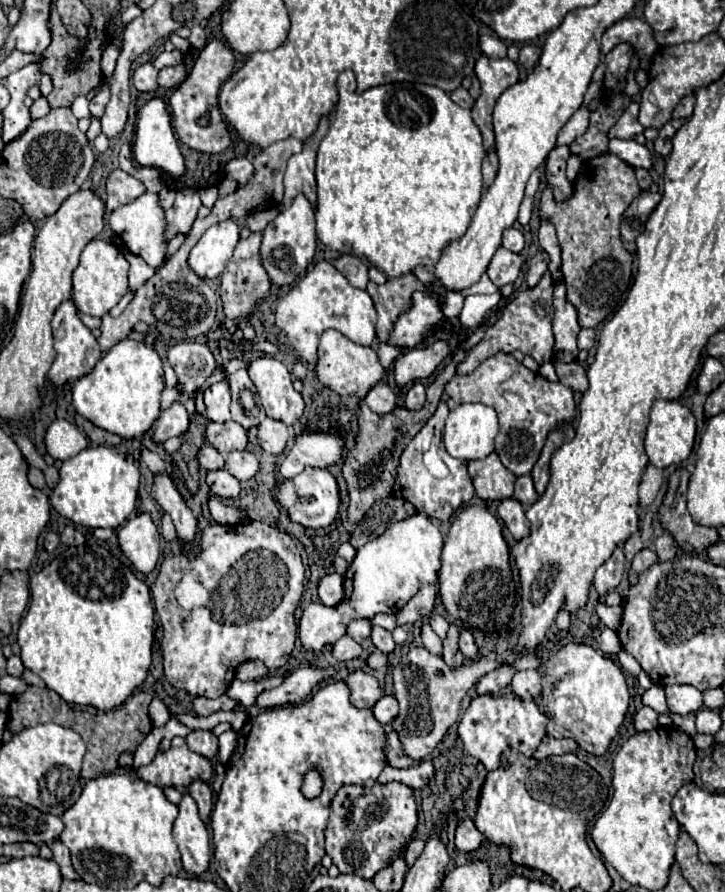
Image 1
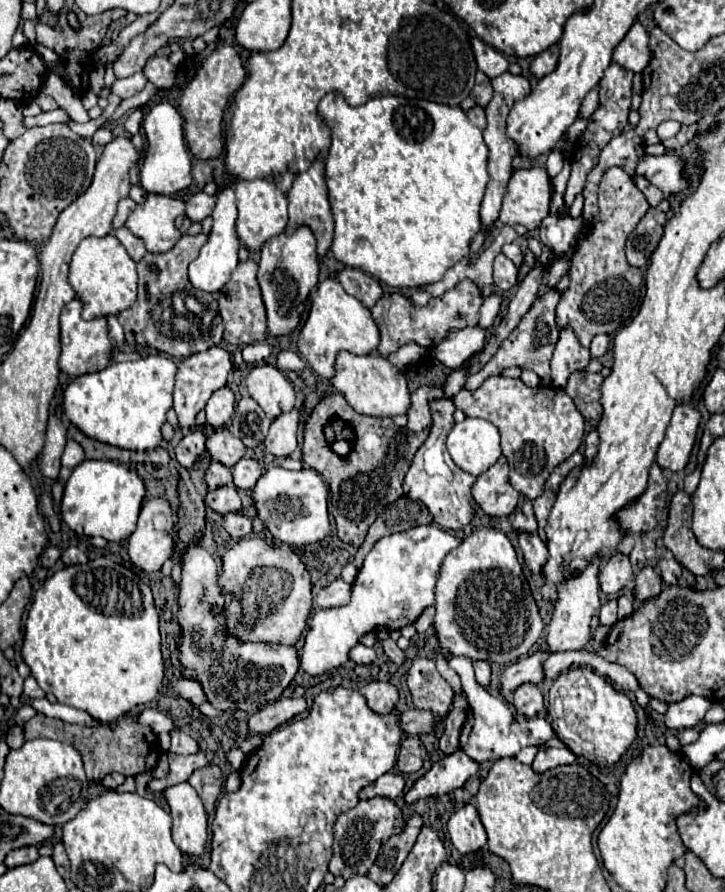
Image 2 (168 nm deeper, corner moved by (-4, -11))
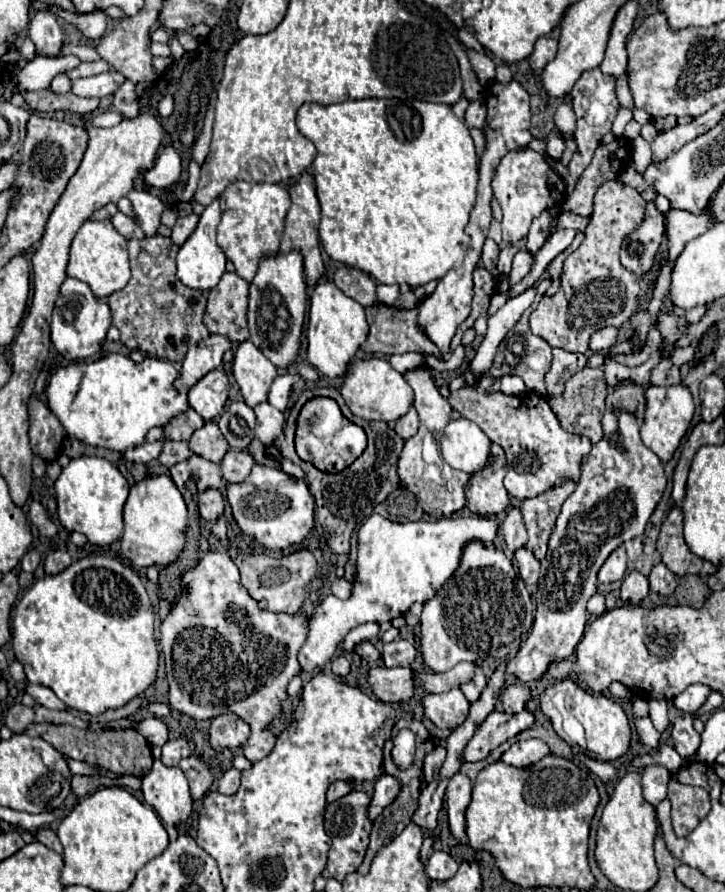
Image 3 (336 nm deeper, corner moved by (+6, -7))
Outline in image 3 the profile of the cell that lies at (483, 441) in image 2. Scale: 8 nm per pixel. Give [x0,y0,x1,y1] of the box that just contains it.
[441,419,491,473]

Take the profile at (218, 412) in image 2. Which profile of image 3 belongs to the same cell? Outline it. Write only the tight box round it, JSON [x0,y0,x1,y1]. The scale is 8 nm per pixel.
[189,369,229,421]

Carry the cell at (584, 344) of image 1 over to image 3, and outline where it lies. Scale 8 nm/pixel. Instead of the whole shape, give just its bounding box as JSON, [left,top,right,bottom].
[589,327,617,353]

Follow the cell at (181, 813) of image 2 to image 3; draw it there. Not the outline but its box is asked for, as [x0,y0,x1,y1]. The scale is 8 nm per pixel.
[141,759,193,825]

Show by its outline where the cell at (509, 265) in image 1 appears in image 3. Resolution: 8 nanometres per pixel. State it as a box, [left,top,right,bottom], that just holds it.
[483,239,499,273]

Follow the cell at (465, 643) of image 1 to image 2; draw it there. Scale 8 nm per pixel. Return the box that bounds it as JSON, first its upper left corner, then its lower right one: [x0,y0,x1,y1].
[473,661,491,687]

